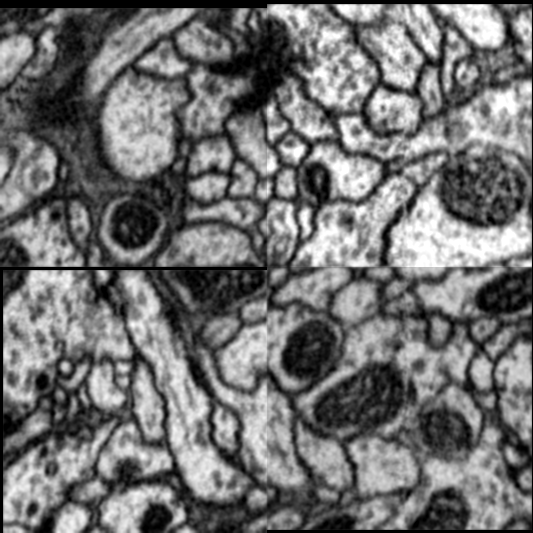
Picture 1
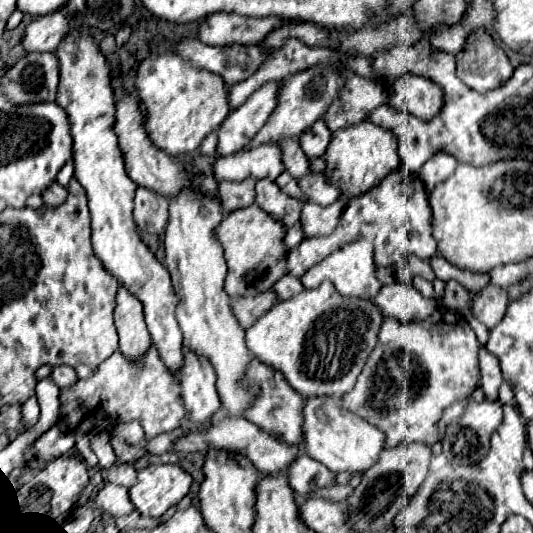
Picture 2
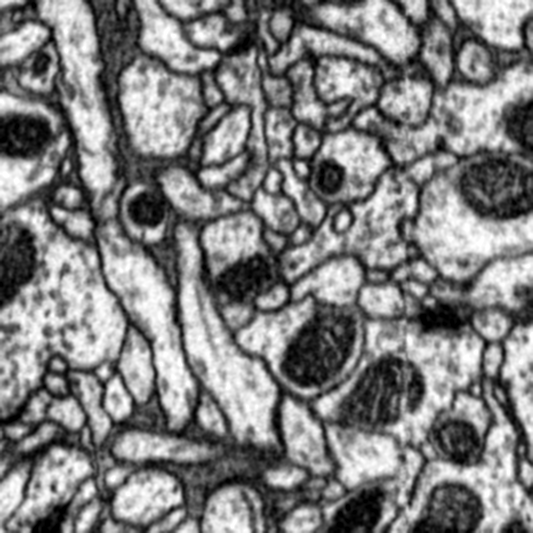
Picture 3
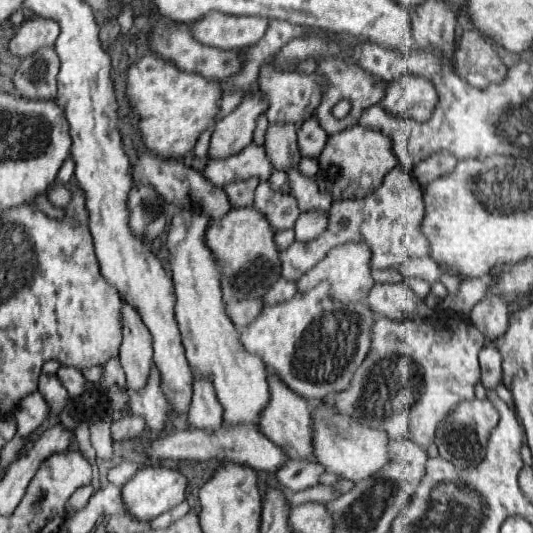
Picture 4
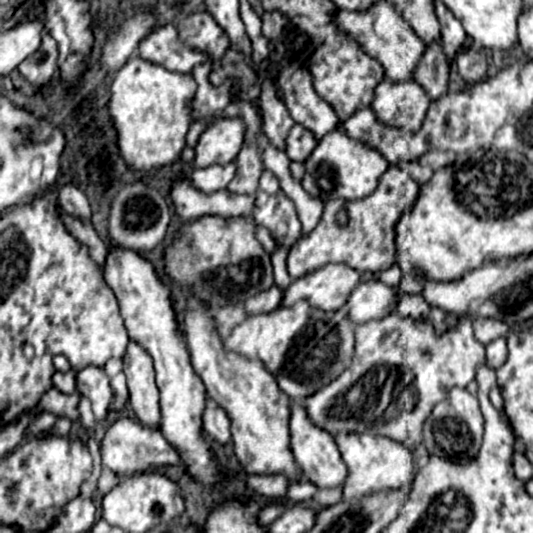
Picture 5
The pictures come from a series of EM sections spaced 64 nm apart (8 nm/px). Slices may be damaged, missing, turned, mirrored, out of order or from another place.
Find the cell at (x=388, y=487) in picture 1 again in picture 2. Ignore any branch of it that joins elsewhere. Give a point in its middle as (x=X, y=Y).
(x=346, y=443)

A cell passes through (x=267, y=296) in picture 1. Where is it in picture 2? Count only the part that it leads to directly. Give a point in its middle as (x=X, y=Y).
(x=288, y=287)

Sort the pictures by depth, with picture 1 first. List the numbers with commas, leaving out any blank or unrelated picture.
1, 5, 3, 4, 2

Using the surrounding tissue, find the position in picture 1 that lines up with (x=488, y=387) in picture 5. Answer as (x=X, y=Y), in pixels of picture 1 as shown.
(x=487, y=384)

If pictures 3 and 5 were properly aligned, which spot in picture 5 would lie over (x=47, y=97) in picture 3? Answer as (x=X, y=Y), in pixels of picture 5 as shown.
(x=47, y=97)

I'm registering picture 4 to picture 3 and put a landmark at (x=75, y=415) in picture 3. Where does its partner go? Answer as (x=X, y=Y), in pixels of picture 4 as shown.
(x=75, y=415)

